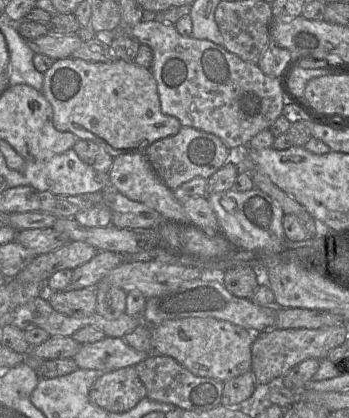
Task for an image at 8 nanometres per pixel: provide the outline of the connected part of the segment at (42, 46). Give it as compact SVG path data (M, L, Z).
M47 34L36 39L28 39L26 43L35 54L40 53L53 60L59 60L72 57L83 41L77 34Z

